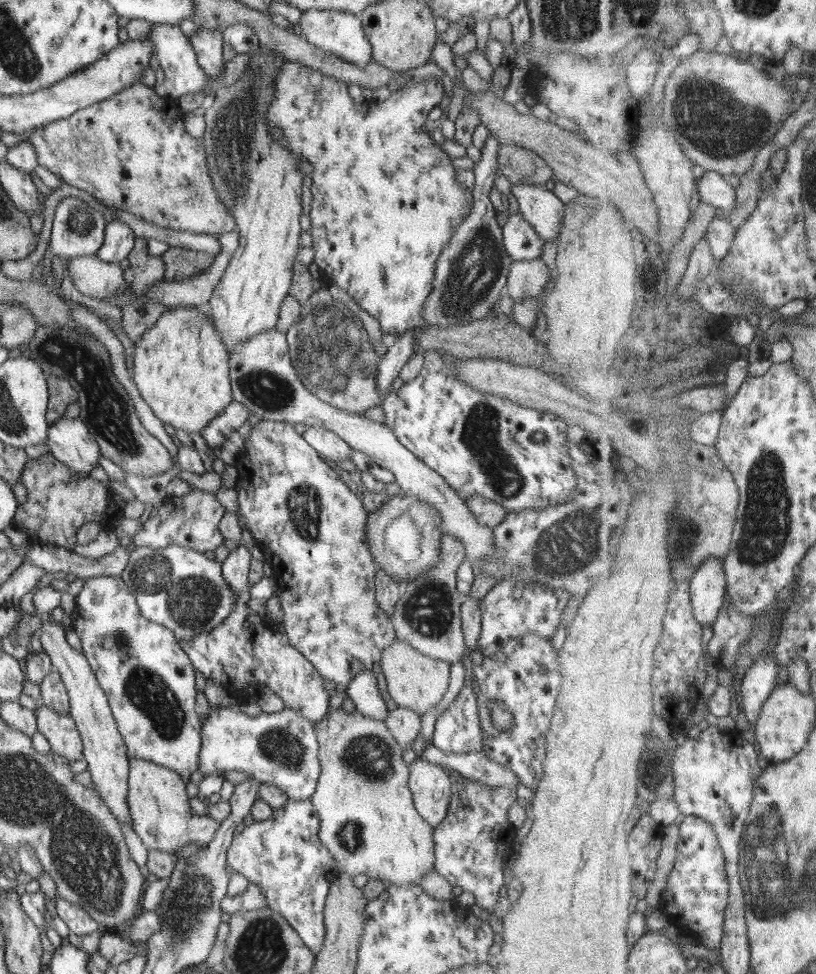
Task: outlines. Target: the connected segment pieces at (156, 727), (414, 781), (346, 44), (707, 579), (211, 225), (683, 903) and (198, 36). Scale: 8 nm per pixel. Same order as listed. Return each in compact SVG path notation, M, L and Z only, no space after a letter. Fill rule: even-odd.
M98 575L97 577L86 578L82 591L75 598L75 611L73 614L73 631L79 636L81 642L81 653L87 658L90 668L94 671L95 677L107 696L113 717L115 718L118 730L125 740L127 755L129 758L146 759L156 764L175 770L184 780L190 782L190 776L198 768L199 752L201 749L201 718L194 711L196 688L195 668L190 662L189 656L182 650L179 640L175 637L174 631L146 619L139 610L136 596L130 592L129 586L121 576Z
M417 758L409 764L409 789L422 819L437 828L448 811L453 790L447 769Z
M318 7L316 9L302 12L297 31L310 44L346 58L348 62L356 62L360 66L366 66L366 62L373 58L372 47L366 33L363 31L361 17L350 14L349 12L340 12L339 10L324 9Z
M709 558L692 579L695 613L709 631L725 607L729 595L729 582L724 560Z
M138 81L102 102L77 110L68 118L40 125L31 132L28 141L36 149L40 166L45 166L66 184L97 197L108 208L126 210L146 222L172 230L209 232L213 235L237 230L235 218L229 213L229 208L219 201L211 181L206 147L202 140L186 132L183 115L174 99L160 96L154 88ZM120 94L132 116L120 116Z
M688 815L681 824L682 834L676 868L669 875L667 893L663 897L670 917L681 916L689 925L689 935L710 950L722 951L726 936L727 908L731 901L732 884L729 863L714 825L706 818Z
M197 27L188 38L197 54L198 64L205 70L207 76L209 78L221 76L225 69L222 56L223 33L219 30Z

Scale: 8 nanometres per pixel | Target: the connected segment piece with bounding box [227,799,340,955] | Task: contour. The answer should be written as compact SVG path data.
M290 799L284 807L274 809L272 817L254 821L238 835L234 834L227 851L227 862L233 871L260 886L266 896L266 908L281 914L315 955L325 942L323 910L328 890L340 875L334 855L322 845L318 832L320 819L311 799Z

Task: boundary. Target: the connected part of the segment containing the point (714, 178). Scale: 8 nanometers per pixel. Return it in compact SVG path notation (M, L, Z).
M707 171L699 181L701 199L720 208L724 213L737 207L737 186L721 172Z

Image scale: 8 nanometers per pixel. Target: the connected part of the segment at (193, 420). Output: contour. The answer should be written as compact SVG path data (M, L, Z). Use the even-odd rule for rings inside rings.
M174 306L165 310L135 345L132 378L146 404L163 423L188 434L200 433L233 402L227 348L201 307Z

